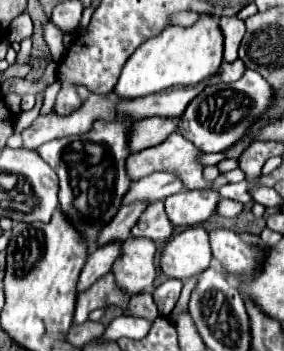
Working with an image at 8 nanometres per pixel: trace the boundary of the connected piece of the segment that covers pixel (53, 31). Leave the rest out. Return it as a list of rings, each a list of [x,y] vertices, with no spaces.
[[[47,23],[47,25],[45,25],[45,41],[47,41],[49,49],[51,49],[51,57],[53,57],[53,61],[59,63],[59,61],[63,59],[63,55],[65,55],[63,33],[61,33],[57,27],[53,27],[51,23]]]

